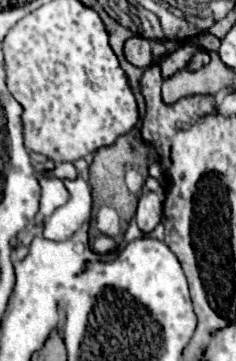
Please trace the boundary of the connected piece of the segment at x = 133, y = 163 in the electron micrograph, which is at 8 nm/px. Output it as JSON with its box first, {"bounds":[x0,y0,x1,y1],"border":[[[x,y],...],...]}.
{"bounds":[90,118,158,232],"border":[[[142,118],[138,122],[138,128],[132,128],[128,134],[120,136],[114,144],[110,146],[102,146],[100,150],[96,150],[94,154],[94,162],[90,164],[90,186],[92,186],[92,198],[94,198],[94,206],[92,206],[92,216],[96,214],[96,210],[102,206],[102,204],[108,204],[108,206],[114,206],[120,214],[120,222],[122,222],[122,232],[128,228],[128,222],[132,220],[132,216],[136,214],[136,204],[138,204],[138,194],[130,192],[126,188],[126,182],[124,182],[124,176],[128,170],[132,168],[144,168],[150,160],[158,160],[156,156],[156,148],[148,146],[140,134],[140,126],[142,126]]]}

